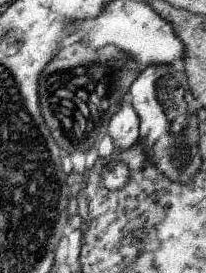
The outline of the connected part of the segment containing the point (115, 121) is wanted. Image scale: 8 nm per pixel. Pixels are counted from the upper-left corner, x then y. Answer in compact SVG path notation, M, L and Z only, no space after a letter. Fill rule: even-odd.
M128 97L124 101L120 101L116 111L118 113L114 113L114 117L110 120L108 131L113 139L114 149L126 151L139 141L140 120Z

